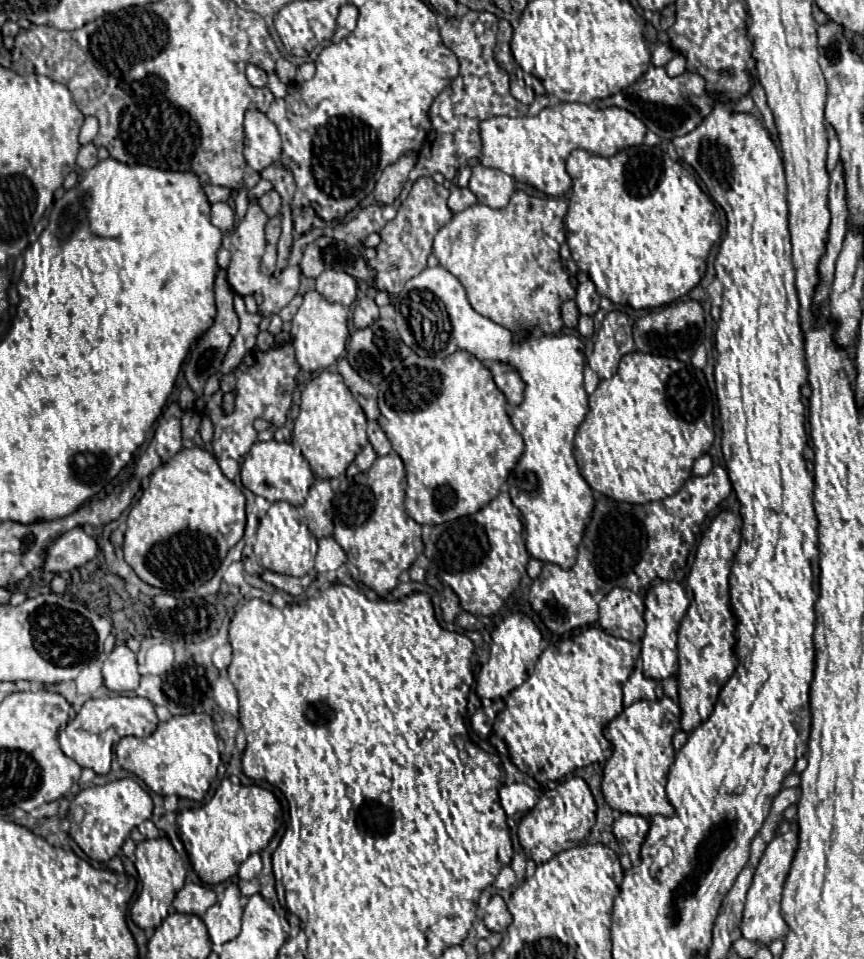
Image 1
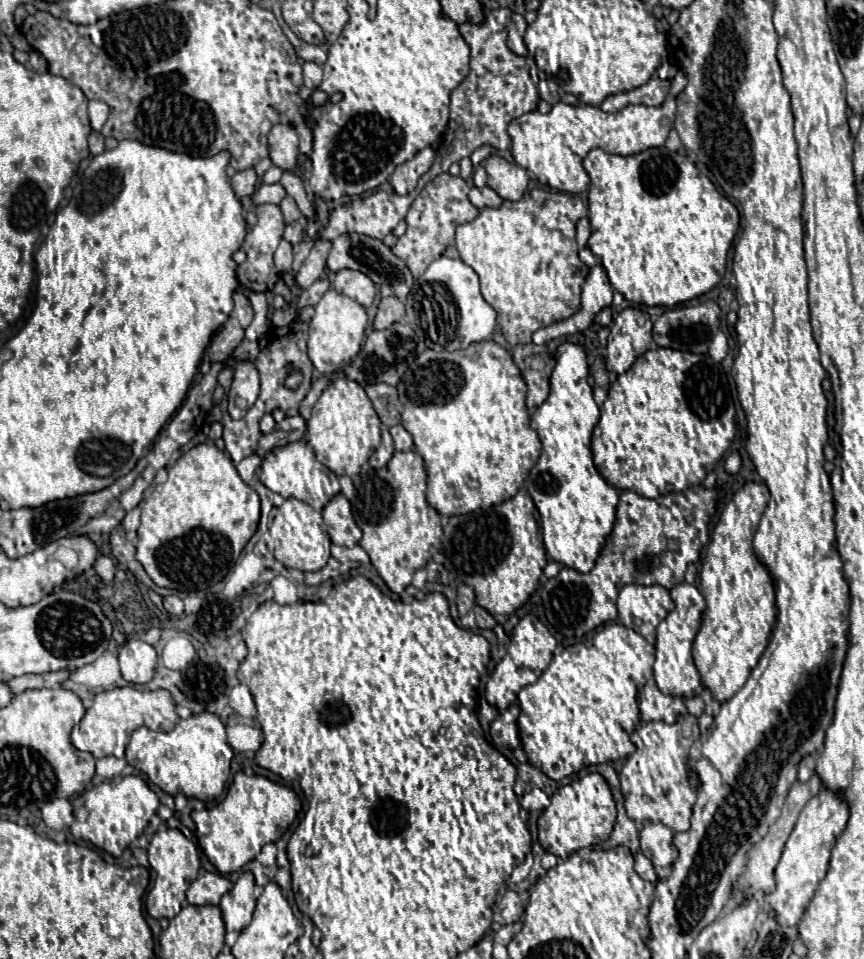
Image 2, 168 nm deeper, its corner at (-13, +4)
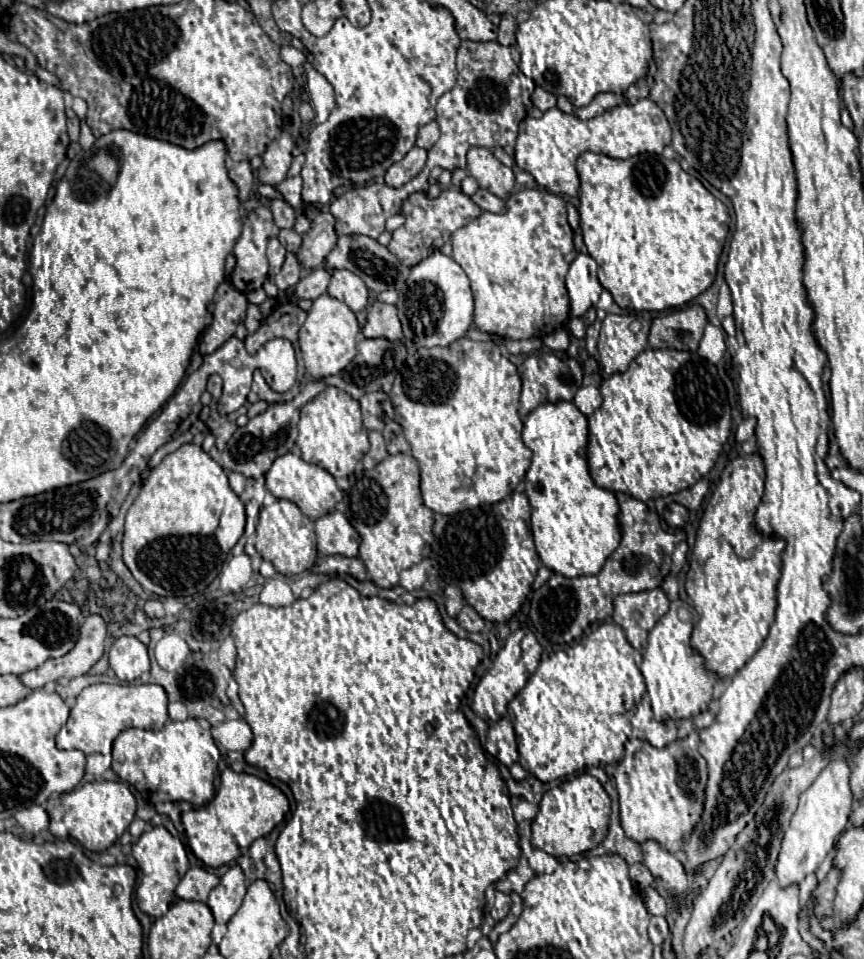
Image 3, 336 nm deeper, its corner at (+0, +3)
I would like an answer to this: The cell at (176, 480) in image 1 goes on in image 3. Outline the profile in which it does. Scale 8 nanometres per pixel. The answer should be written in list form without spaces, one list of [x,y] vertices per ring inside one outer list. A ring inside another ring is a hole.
[[[187,443],[169,453],[143,483],[141,493],[125,517],[123,561],[143,589],[161,597],[185,597],[203,591],[221,571],[221,565],[239,541],[245,527],[245,505],[233,493],[225,469],[199,445]]]

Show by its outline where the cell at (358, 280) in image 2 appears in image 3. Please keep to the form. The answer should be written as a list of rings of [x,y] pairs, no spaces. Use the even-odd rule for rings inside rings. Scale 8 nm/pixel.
[[[333,271],[331,275],[331,283],[329,283],[329,289],[327,293],[343,303],[349,305],[351,311],[361,311],[365,309],[367,305],[367,297],[369,297],[369,291],[365,287],[365,283],[351,271]]]

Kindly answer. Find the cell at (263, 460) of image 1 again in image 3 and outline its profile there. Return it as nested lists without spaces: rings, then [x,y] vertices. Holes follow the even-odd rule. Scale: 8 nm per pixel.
[[[285,453],[283,457],[277,457],[273,461],[271,469],[265,473],[265,489],[279,499],[293,501],[309,519],[317,519],[317,517],[329,513],[329,511],[333,511],[335,505],[343,497],[341,489],[335,485],[335,479],[331,477],[331,473],[327,473],[319,465],[305,463],[295,453]]]

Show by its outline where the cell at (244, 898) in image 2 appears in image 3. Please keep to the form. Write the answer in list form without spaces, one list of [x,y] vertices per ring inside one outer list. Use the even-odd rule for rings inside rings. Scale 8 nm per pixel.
[[[231,867],[223,877],[221,883],[209,893],[209,909],[217,923],[227,923],[243,903],[245,897],[245,875],[241,867]]]

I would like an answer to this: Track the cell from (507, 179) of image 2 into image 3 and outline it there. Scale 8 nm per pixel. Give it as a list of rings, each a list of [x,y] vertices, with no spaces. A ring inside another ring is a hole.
[[[471,147],[467,153],[467,169],[481,189],[491,191],[499,199],[505,199],[515,185],[513,171],[497,161],[489,149]]]

